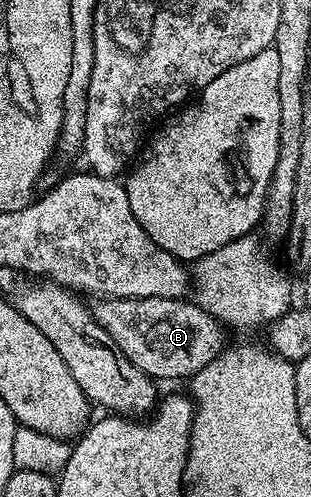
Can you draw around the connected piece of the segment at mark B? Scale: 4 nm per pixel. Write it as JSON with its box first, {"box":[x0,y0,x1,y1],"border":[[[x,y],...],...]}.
{"box":[93,298,227,380],"border":[[[98,298],[93,303],[94,320],[99,322],[125,352],[126,358],[148,377],[183,378],[189,380],[208,364],[217,360],[227,345],[223,323],[212,317],[197,301],[186,298]]]}

